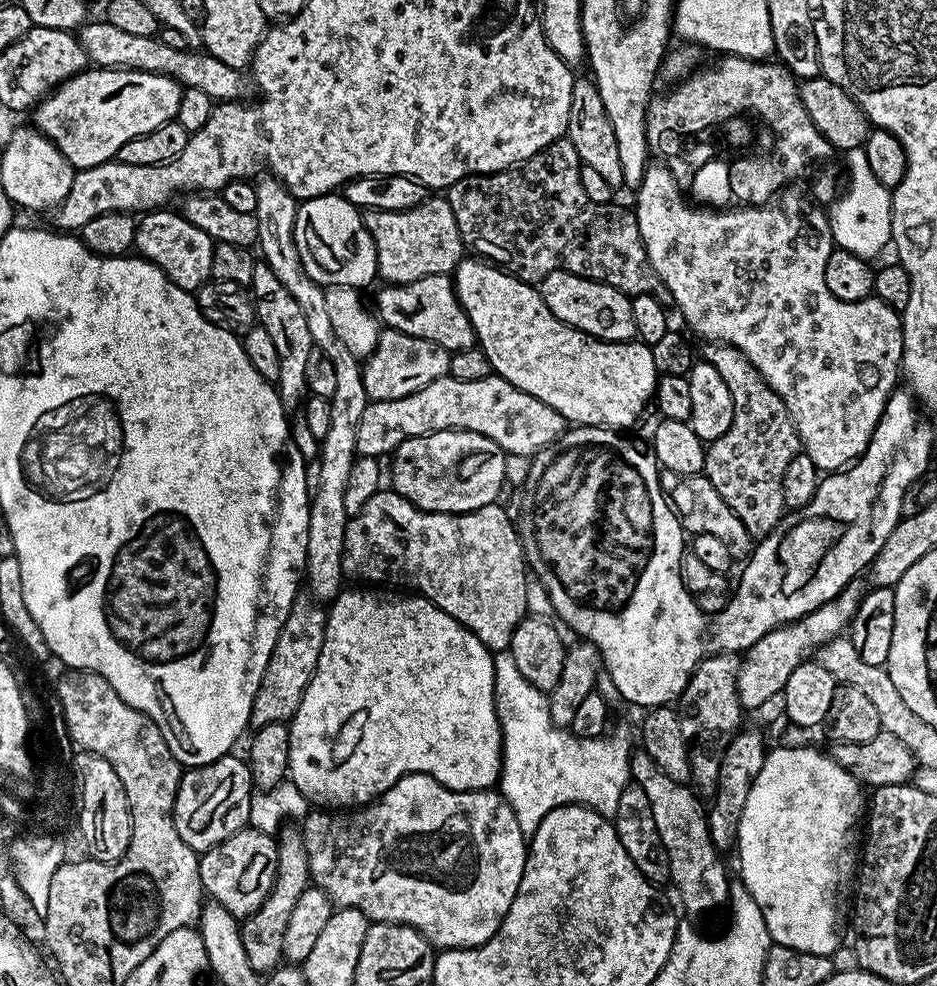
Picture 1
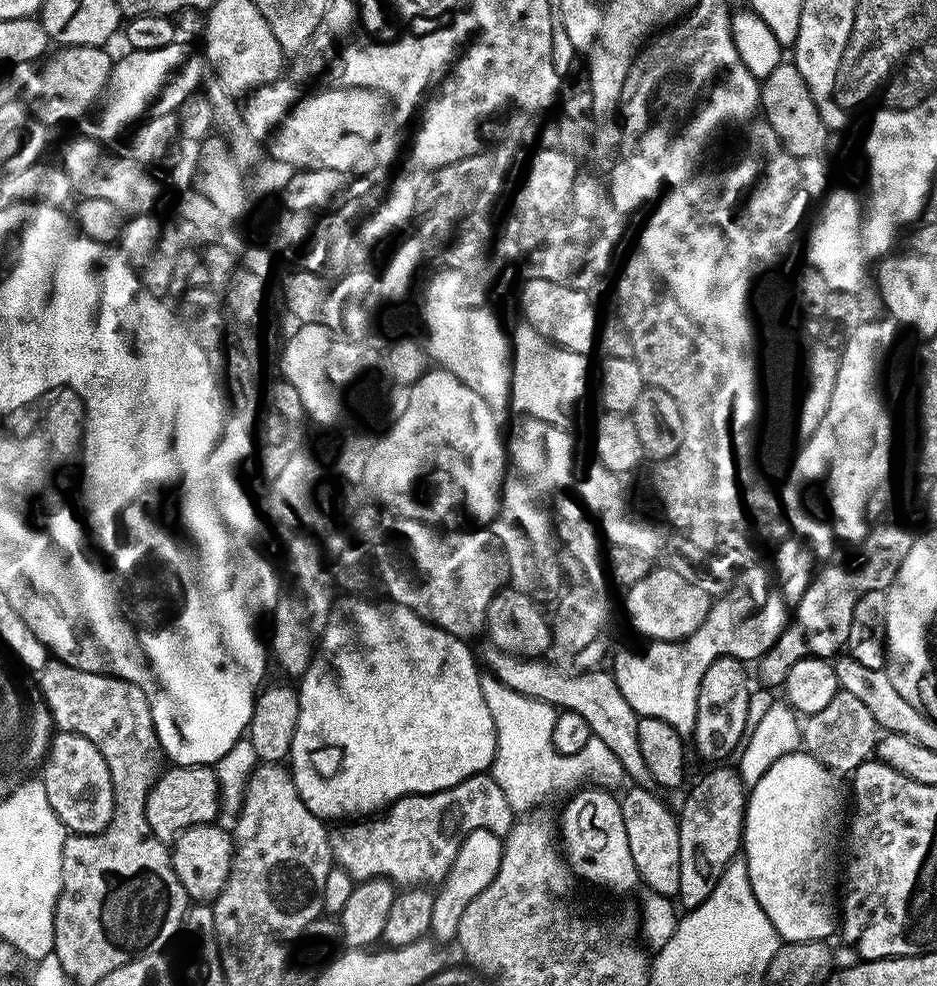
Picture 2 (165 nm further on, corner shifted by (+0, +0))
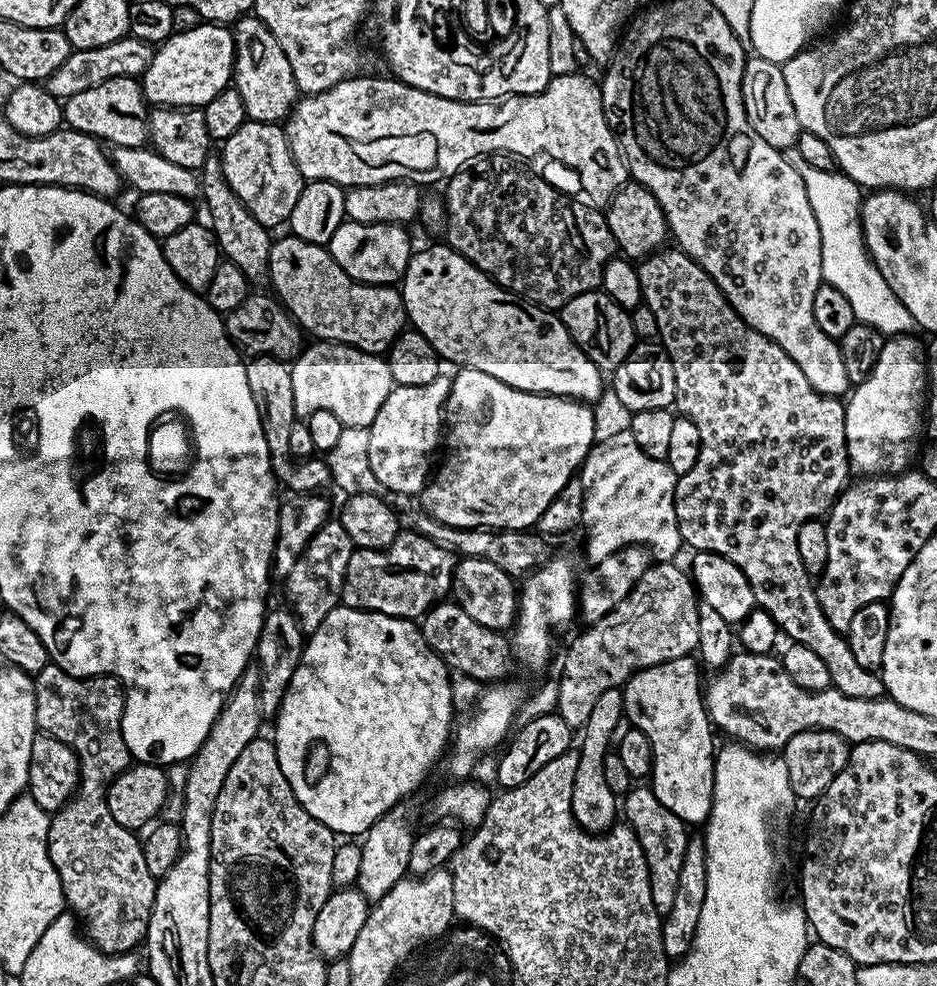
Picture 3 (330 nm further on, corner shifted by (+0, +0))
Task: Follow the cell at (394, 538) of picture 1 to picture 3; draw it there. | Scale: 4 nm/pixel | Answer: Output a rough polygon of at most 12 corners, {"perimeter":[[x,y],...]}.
{"perimeter":[[401,531],[355,549],[343,607],[415,621],[451,593],[455,552]]}

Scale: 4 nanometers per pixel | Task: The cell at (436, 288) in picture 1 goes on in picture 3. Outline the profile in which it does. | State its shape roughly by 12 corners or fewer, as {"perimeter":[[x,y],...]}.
{"perimeter":[[273,239],[271,291],[305,333],[383,355],[403,293],[363,284],[327,247]]}

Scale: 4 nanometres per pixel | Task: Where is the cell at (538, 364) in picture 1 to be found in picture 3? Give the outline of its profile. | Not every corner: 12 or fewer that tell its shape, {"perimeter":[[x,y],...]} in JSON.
{"perimeter":[[443,243],[413,251],[407,323],[445,361],[593,402],[605,373],[555,311]]}

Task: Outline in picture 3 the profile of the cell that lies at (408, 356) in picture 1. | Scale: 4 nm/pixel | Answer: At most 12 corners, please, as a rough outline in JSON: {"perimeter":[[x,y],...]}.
{"perimeter":[[310,344],[290,364],[297,417],[368,429],[394,387],[387,359]]}

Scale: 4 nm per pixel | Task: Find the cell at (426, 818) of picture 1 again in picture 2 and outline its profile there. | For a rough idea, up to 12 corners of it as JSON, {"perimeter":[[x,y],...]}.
{"perimeter":[[491,775],[329,831],[353,881],[436,886],[514,813]]}

